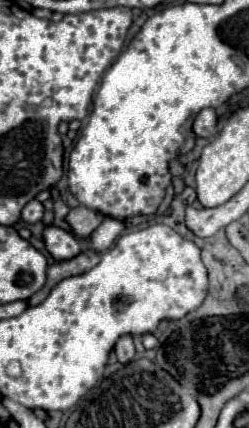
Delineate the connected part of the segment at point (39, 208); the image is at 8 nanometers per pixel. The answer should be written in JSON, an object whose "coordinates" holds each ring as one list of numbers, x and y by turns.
{"coordinates":[[37,199,29,201,29,203,23,207,23,211,21,211,21,219,23,219,27,225,33,225,33,223,41,221,41,217,43,217,43,205,41,205]]}

